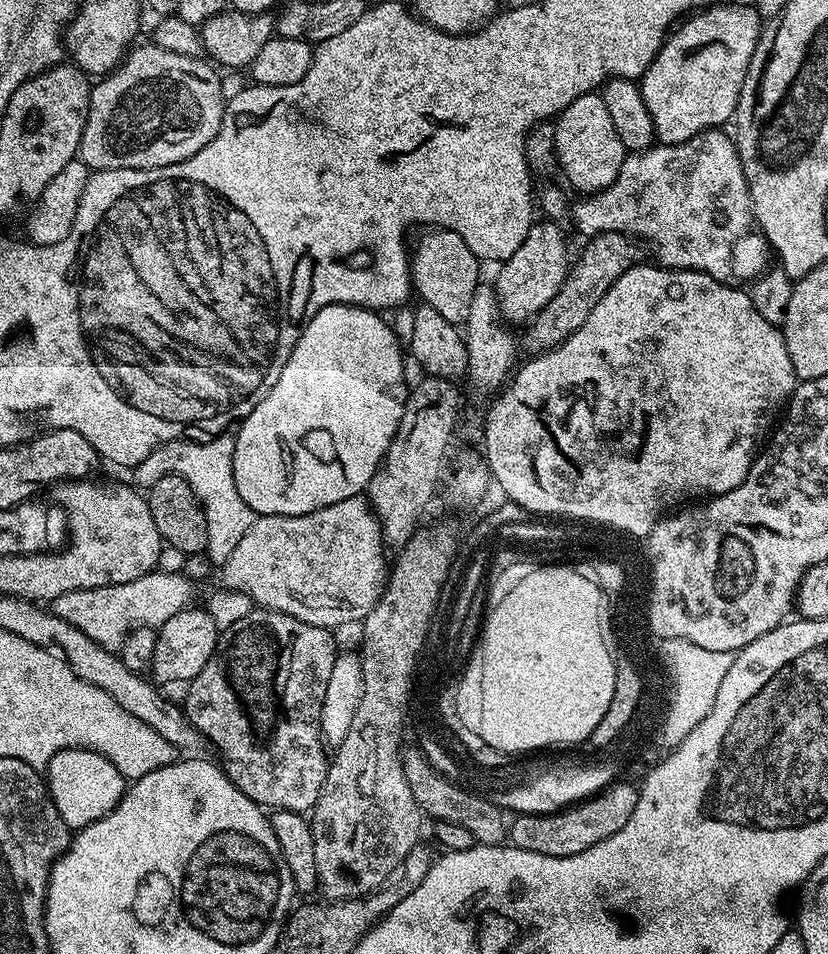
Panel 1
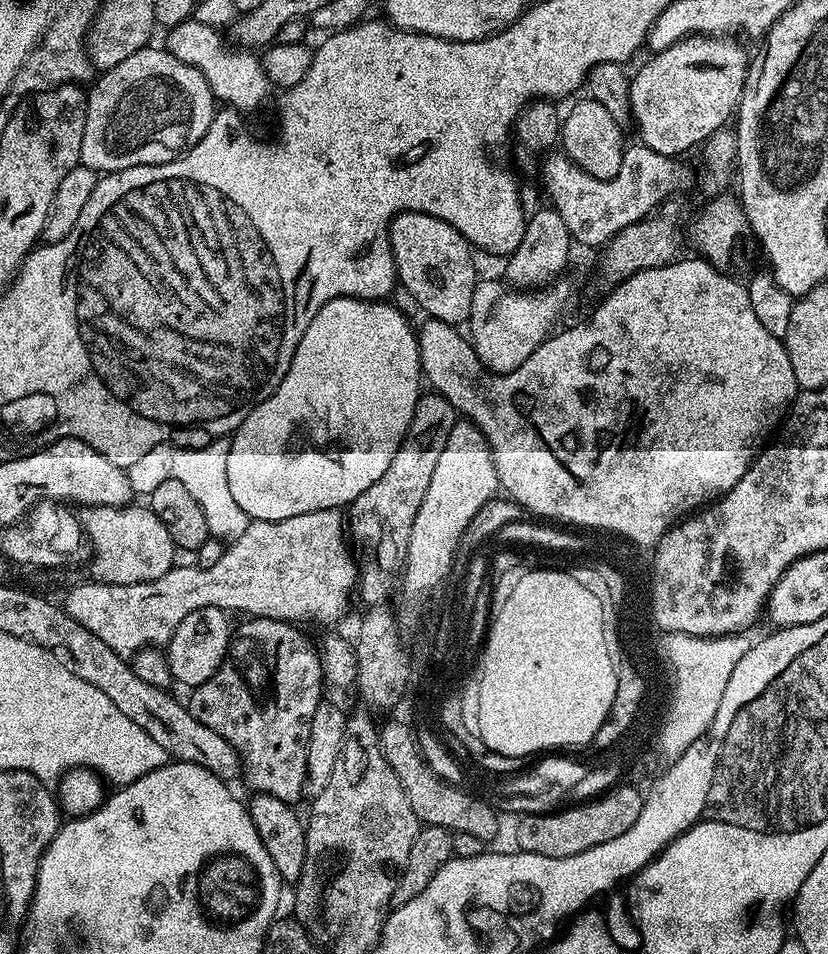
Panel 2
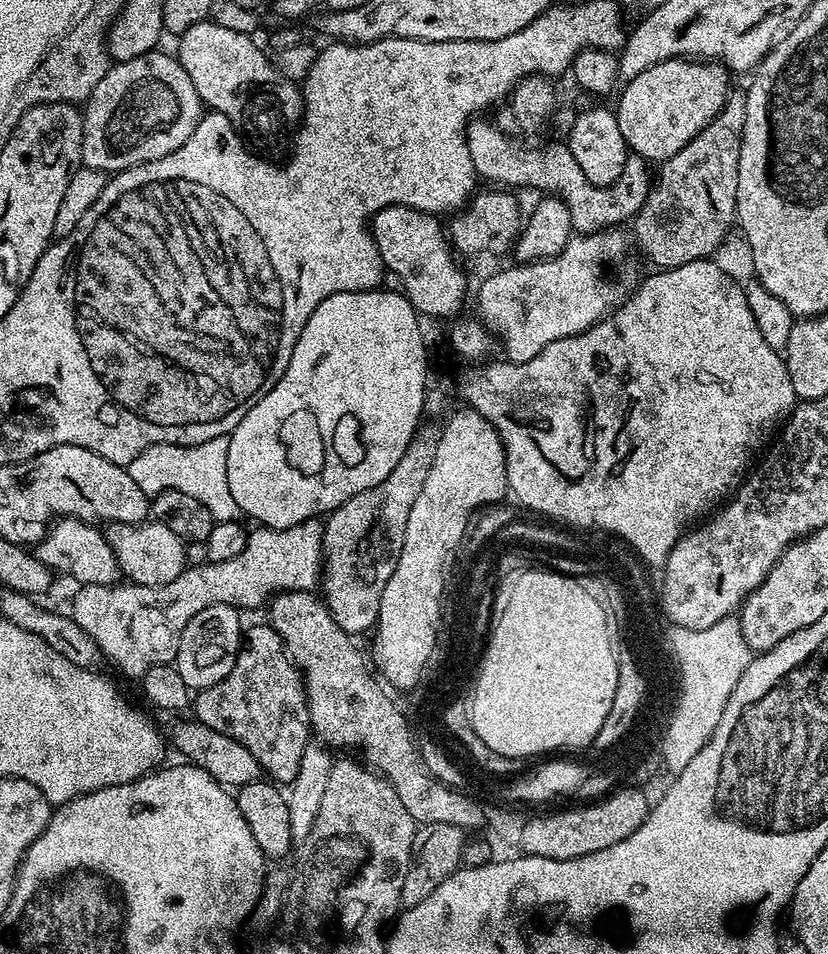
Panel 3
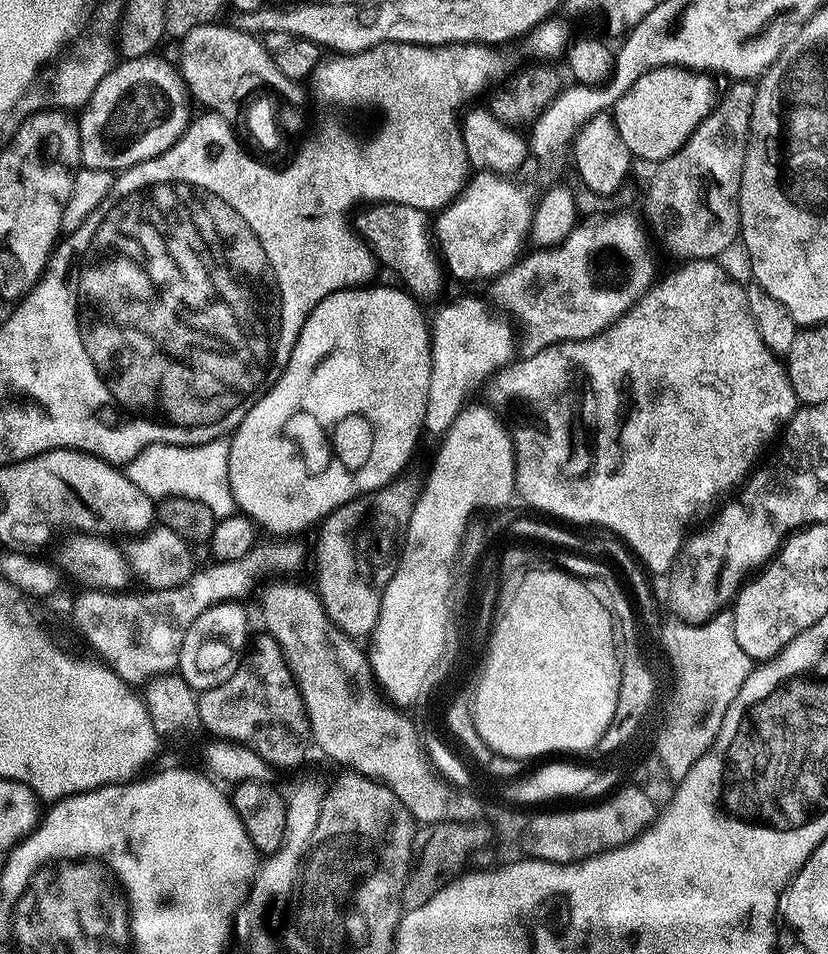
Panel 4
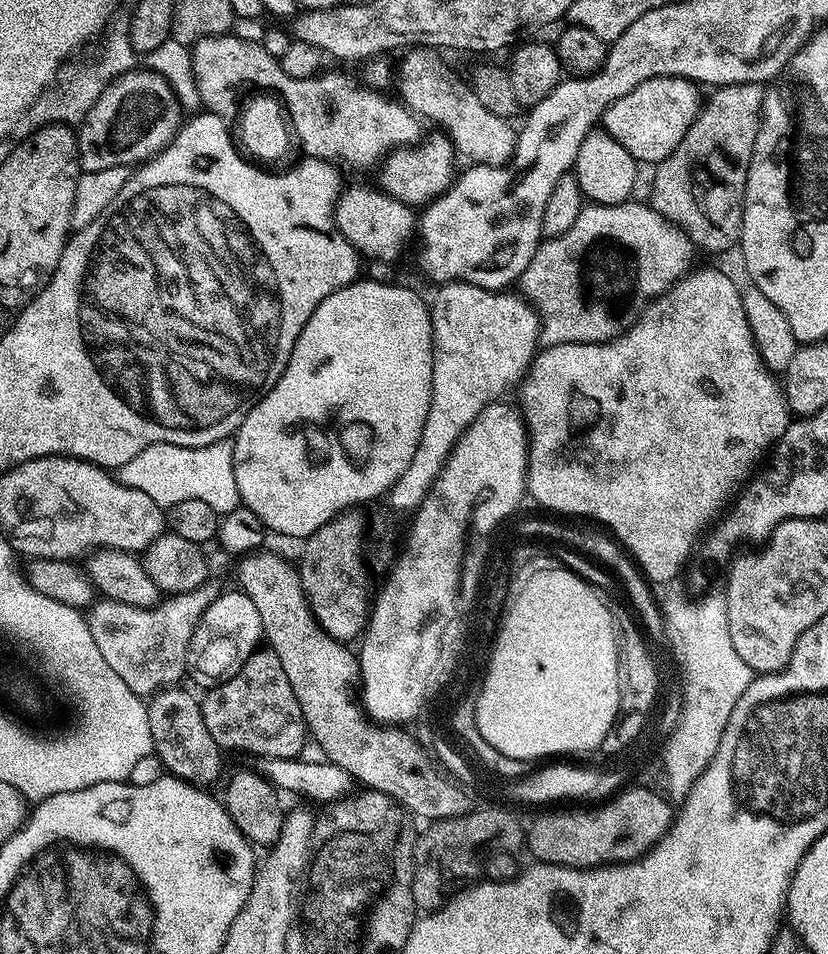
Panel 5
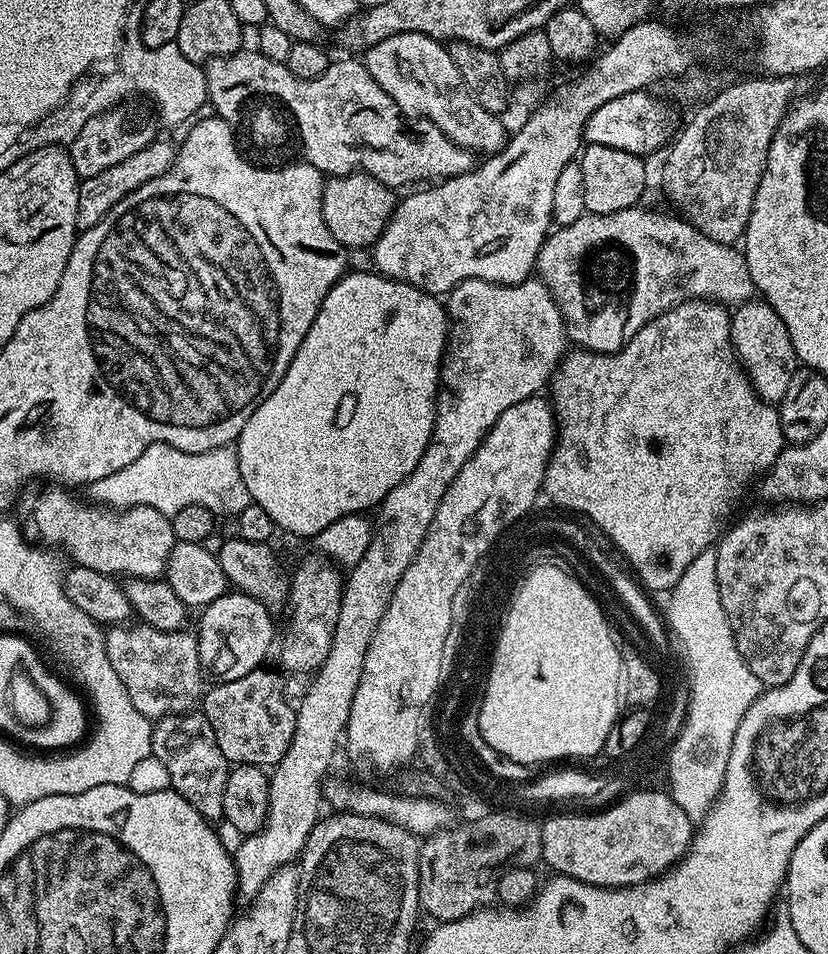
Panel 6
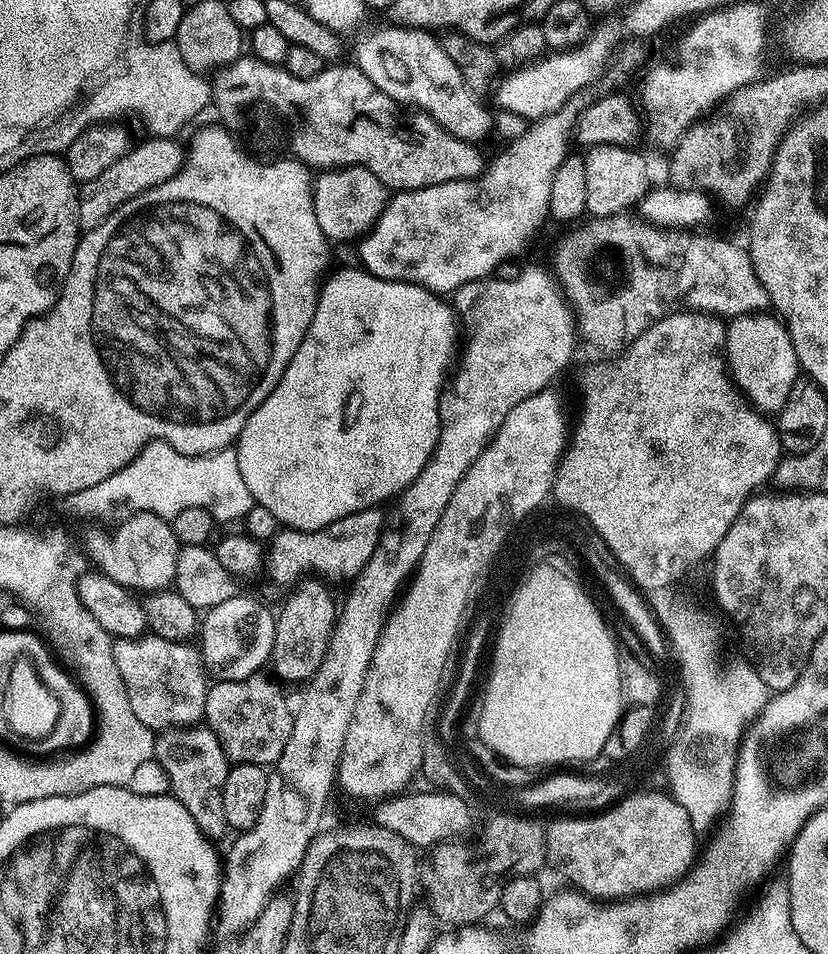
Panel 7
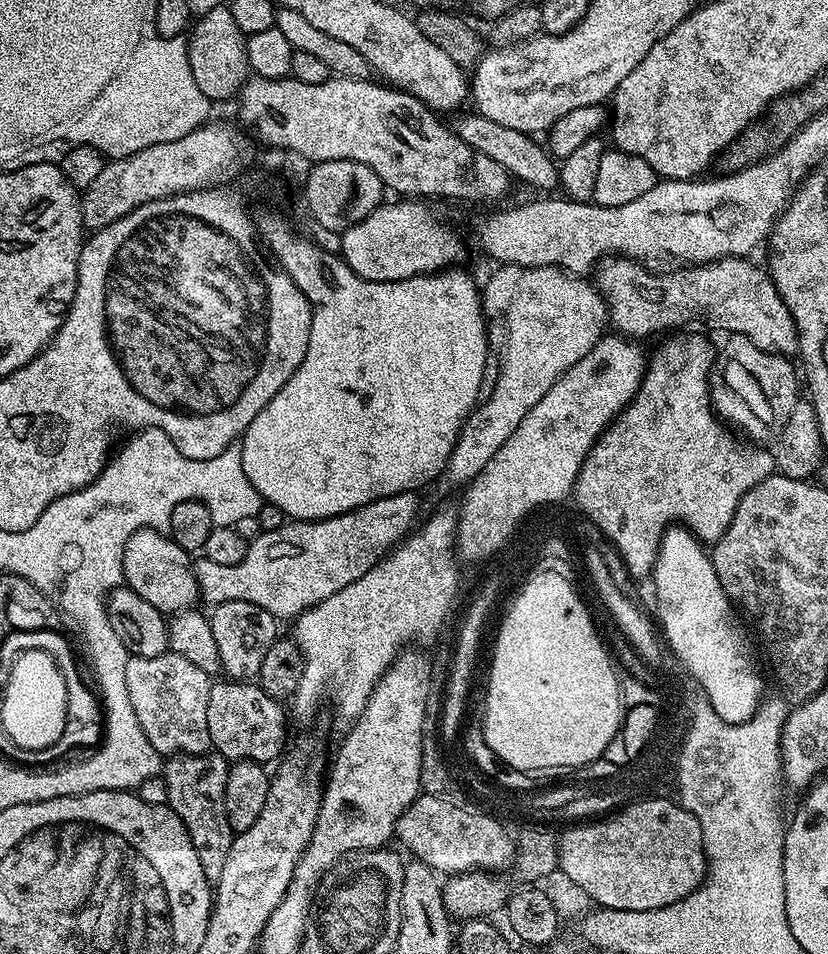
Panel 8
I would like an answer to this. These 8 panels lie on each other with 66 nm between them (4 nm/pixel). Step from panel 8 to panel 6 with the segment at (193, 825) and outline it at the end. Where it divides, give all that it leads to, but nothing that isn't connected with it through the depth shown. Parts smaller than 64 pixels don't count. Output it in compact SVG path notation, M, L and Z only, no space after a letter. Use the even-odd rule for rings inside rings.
M189 710L162 716L152 725L152 756L164 767L171 791L178 793L209 822L224 820L222 794L230 771L228 759L218 750L214 730L203 711Z

